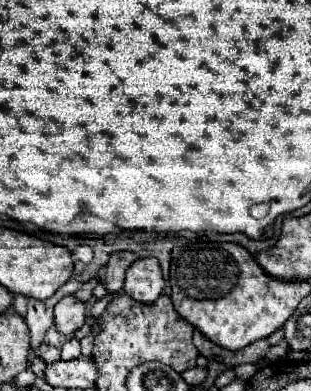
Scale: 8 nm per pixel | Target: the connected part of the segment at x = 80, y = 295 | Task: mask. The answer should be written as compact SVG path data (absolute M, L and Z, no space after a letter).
M94 278L94 280L90 280L90 282L86 282L74 296L80 300L80 302L84 302L84 304L88 304L90 300L92 300L92 288L98 284L98 280Z

